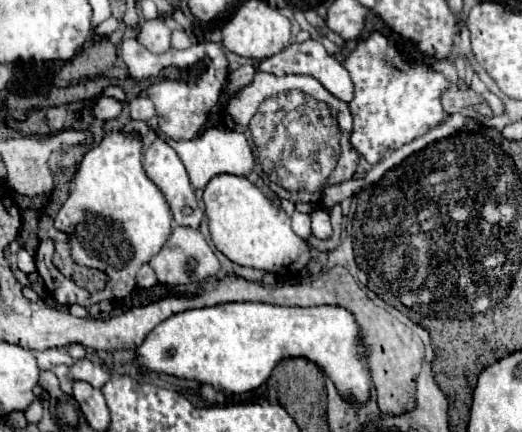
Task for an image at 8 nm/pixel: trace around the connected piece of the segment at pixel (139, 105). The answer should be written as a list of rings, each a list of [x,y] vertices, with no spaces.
[[[139,95],[129,101],[129,115],[135,121],[149,121],[157,115],[153,101],[147,95]]]

